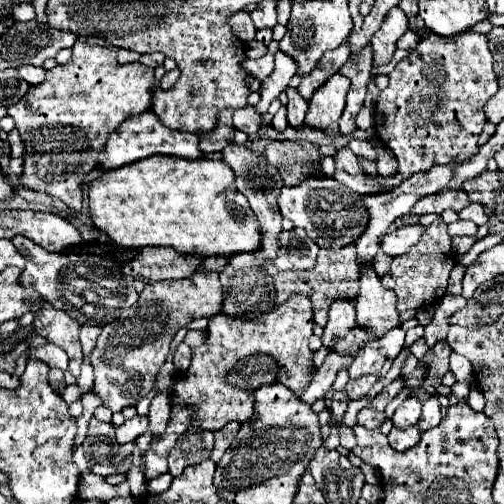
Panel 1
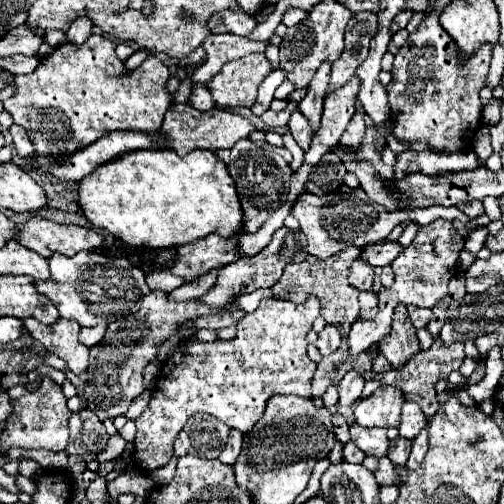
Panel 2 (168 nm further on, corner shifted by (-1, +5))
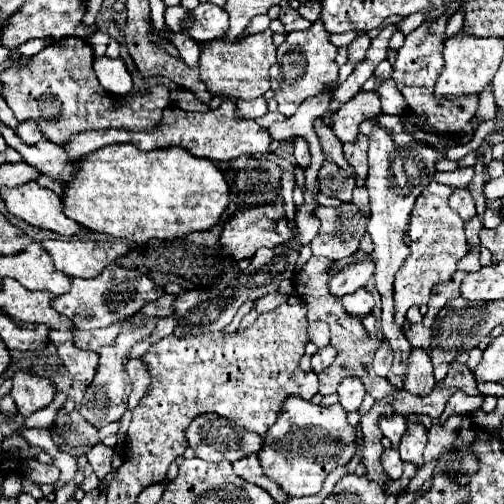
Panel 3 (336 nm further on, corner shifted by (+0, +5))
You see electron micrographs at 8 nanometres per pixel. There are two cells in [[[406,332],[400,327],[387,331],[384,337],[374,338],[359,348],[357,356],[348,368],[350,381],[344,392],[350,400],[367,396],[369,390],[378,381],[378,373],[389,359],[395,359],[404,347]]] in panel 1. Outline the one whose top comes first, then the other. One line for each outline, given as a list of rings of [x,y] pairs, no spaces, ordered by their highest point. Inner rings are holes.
[[[400,327],[387,331],[384,337],[374,338],[359,348],[357,356],[348,368],[350,379],[366,375],[378,375],[389,359],[395,359],[404,347],[406,332]]]
[[[366,375],[358,379],[350,379],[346,383],[344,392],[350,400],[361,399],[367,396],[369,390],[378,381],[378,375]]]

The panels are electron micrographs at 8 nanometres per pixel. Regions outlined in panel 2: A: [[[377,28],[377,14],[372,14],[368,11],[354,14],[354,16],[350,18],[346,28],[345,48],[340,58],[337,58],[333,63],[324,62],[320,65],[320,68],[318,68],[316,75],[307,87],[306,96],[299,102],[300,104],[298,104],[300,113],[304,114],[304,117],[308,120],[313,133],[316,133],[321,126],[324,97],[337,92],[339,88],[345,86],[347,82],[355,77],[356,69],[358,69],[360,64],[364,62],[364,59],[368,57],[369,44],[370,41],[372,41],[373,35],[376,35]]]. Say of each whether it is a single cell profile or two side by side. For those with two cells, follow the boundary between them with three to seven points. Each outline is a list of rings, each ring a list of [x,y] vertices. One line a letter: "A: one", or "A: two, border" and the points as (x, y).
A: two, border (331, 63), (329, 80), (325, 90), (327, 94)

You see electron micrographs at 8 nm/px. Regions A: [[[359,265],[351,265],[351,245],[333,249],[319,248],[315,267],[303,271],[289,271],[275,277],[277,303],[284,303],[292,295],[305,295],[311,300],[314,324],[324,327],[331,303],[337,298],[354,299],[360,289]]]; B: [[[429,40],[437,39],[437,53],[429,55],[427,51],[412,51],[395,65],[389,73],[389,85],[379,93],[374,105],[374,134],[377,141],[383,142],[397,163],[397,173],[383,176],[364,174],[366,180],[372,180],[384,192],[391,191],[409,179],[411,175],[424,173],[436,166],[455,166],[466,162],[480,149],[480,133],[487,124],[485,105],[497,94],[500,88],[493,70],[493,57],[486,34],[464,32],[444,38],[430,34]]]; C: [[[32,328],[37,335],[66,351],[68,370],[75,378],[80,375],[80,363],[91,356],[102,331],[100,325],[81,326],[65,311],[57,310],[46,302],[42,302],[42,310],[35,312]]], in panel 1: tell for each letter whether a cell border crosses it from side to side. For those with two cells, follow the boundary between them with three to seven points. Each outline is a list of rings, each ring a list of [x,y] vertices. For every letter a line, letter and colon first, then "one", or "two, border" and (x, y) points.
A: one
B: one
C: two, border (81, 326), (79, 342), (84, 357)

